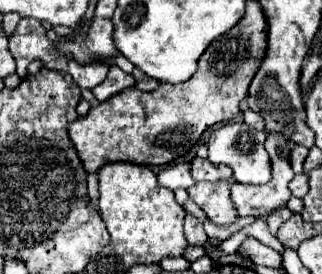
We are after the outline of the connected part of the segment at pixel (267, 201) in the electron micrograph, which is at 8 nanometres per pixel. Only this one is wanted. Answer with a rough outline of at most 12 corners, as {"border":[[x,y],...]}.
{"border":[[267,136],[273,178],[233,184],[237,216],[267,216],[291,198],[291,144]]}

